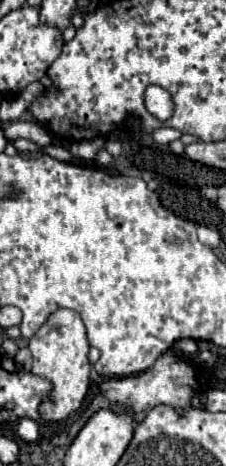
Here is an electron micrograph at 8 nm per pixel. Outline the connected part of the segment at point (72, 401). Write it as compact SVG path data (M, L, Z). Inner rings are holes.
M59 309L51 313L51 317L43 323L43 327L31 337L29 341L29 349L33 353L31 371L53 383L51 397L45 403L41 403L39 409L45 421L63 421L81 407L81 401L89 389L89 375L91 375L91 363L87 359L89 347L91 345L87 341L83 319L77 311L71 309Z

